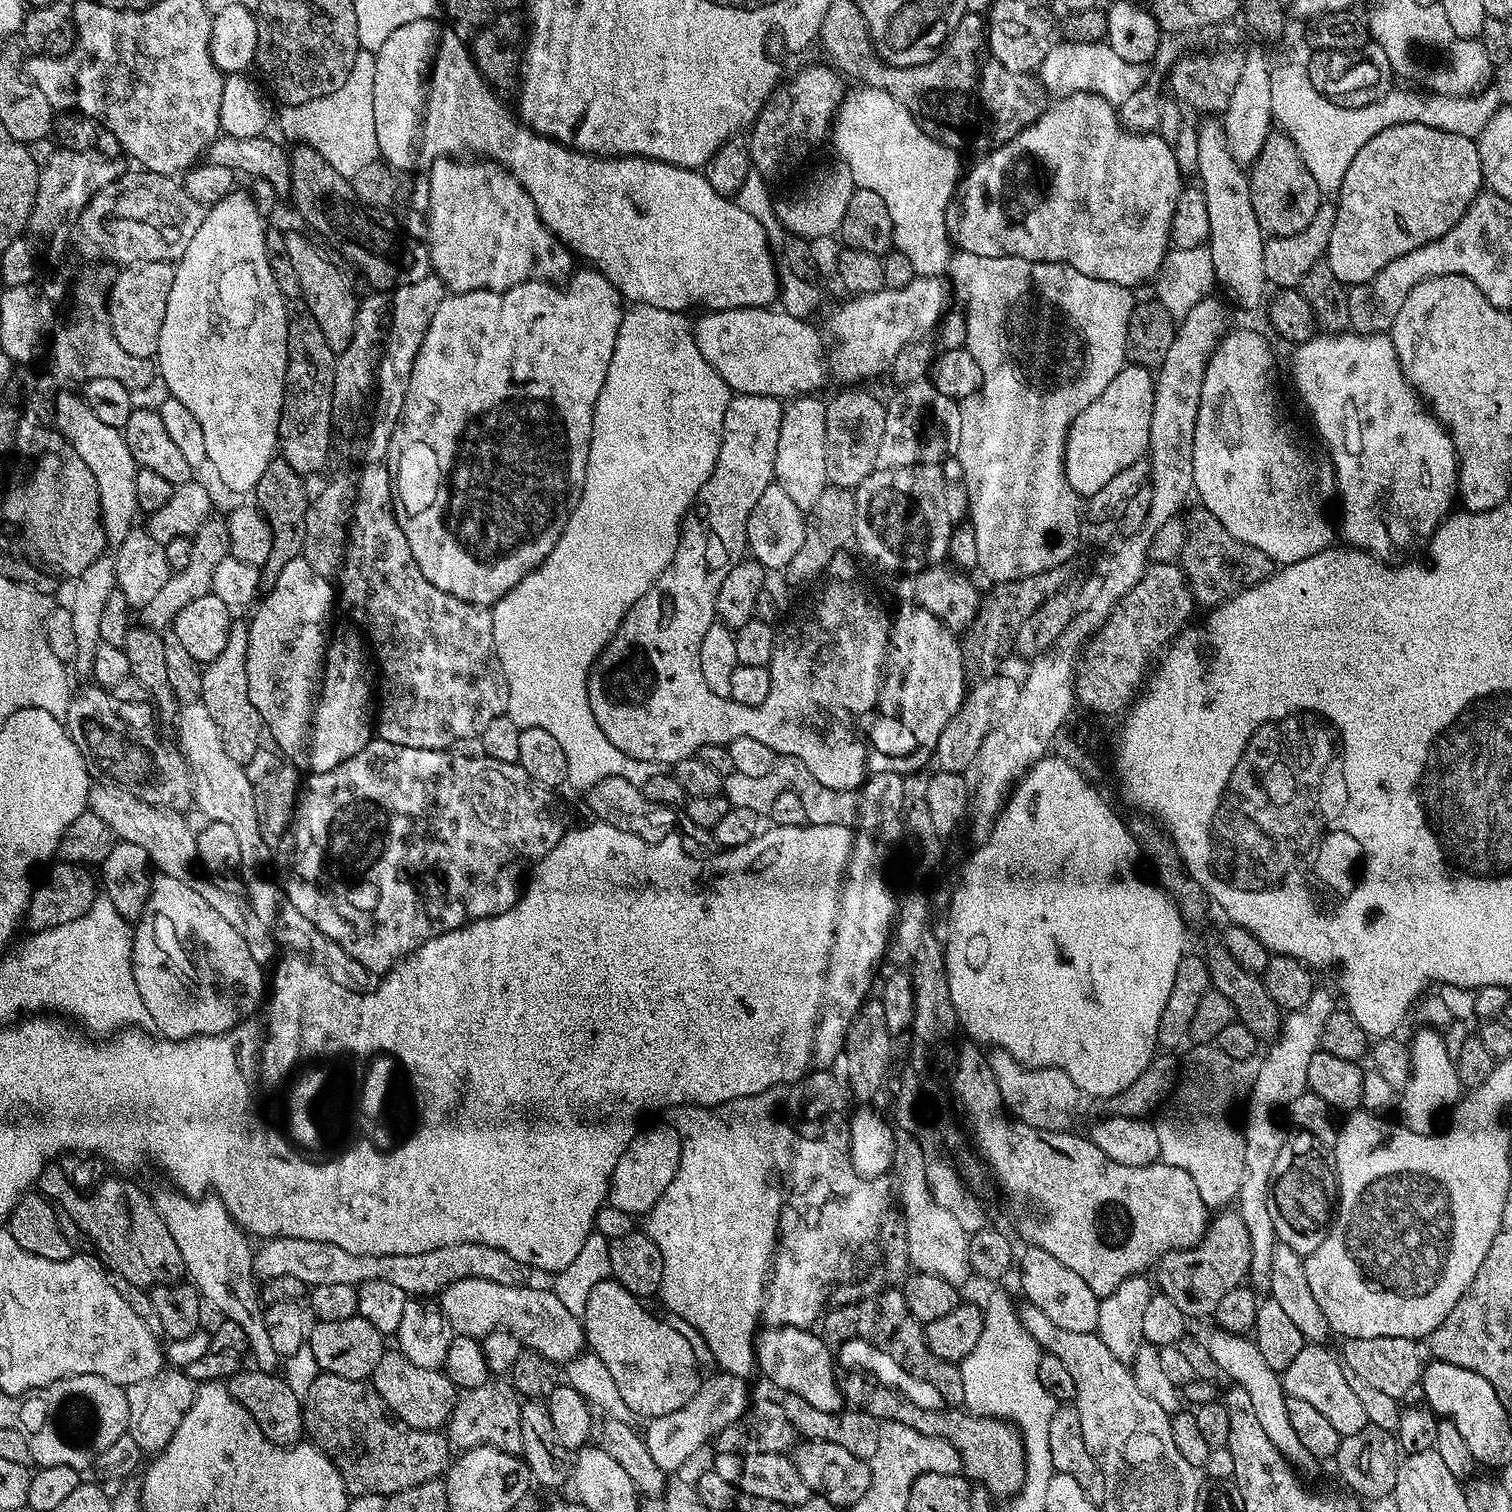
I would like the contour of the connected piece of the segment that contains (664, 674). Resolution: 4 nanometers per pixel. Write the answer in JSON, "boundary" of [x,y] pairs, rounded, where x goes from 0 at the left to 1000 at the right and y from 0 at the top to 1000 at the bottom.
{"boundary":[[[485,261],[484,265],[481,267],[480,276],[478,279],[478,292],[475,298],[475,306],[472,308],[467,321],[464,321],[464,324],[462,324],[462,329],[458,333],[457,337],[452,341],[452,346],[450,347],[448,364],[446,364],[446,369],[443,372],[443,374],[440,374],[440,377],[438,377],[438,380],[431,386],[430,390],[427,390],[419,398],[418,402],[413,406],[413,411],[409,414],[407,419],[405,420],[405,424],[399,428],[399,432],[395,435],[394,439],[392,442],[392,445],[389,446],[389,461],[390,462],[390,470],[393,472],[393,478],[396,478],[398,485],[401,485],[401,488],[403,491],[406,491],[406,493],[409,493],[409,496],[411,496],[417,501],[425,503],[425,505],[429,507],[435,507],[434,505],[445,507],[452,503],[460,501],[465,494],[476,493],[479,491],[479,466],[480,466],[480,463],[479,461],[472,459],[467,454],[467,450],[464,448],[464,438],[463,437],[464,422],[467,422],[467,417],[470,417],[470,414],[474,409],[474,396],[475,396],[475,390],[478,390],[478,384],[480,383],[480,380],[483,380],[483,377],[485,377],[487,373],[490,372],[491,368],[489,367],[493,367],[495,362],[493,345],[496,343],[496,337],[499,337],[499,335],[501,333],[501,329],[504,329],[504,324],[507,324],[512,319],[513,313],[512,303],[515,300],[515,282],[517,282],[518,273],[519,271],[514,263]]]}

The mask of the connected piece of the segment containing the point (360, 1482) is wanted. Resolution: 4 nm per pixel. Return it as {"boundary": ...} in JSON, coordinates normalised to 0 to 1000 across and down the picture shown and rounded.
{"boundary":[[[212,907],[205,916],[205,919],[200,924],[200,931],[203,952],[220,966],[233,989],[250,988],[256,991],[271,983],[276,983],[279,980],[294,976],[298,968],[296,949],[290,946],[285,947],[269,943],[269,940],[266,940],[257,933],[257,931],[243,913],[232,913],[224,909]]]}

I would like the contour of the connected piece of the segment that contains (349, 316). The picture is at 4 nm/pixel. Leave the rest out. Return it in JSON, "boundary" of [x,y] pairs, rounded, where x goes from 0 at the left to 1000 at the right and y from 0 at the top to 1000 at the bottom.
{"boundary":[[[190,154],[188,156],[189,165],[192,171],[192,176],[194,176],[194,181],[197,181],[198,196],[202,203],[203,208],[210,213],[210,218],[216,223],[216,229],[223,234],[229,232],[233,226],[234,216],[235,215],[235,204],[237,198],[233,194],[231,188],[228,186],[228,183],[203,159],[197,154]]]}

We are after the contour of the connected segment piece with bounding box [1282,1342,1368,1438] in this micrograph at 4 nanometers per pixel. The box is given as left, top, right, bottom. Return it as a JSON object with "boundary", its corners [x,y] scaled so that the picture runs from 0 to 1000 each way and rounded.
{"boundary":[[[863,888],[858,898],[856,898],[853,903],[851,903],[848,908],[848,915],[850,923],[861,925],[861,927],[870,930],[879,939],[880,943],[885,946],[887,951],[898,948],[898,946],[905,942],[903,930],[901,930],[899,920],[896,917],[894,919],[895,913],[892,908],[888,904],[887,900],[883,896],[881,897],[873,889]]]}

